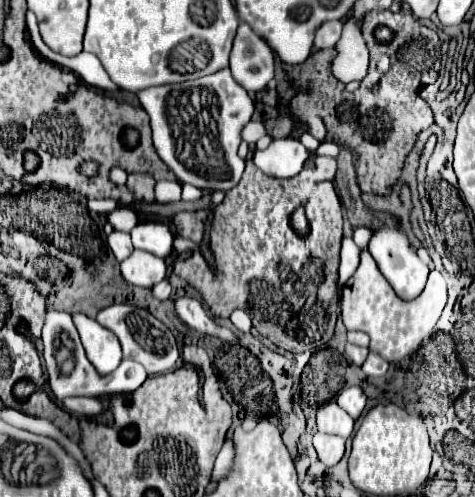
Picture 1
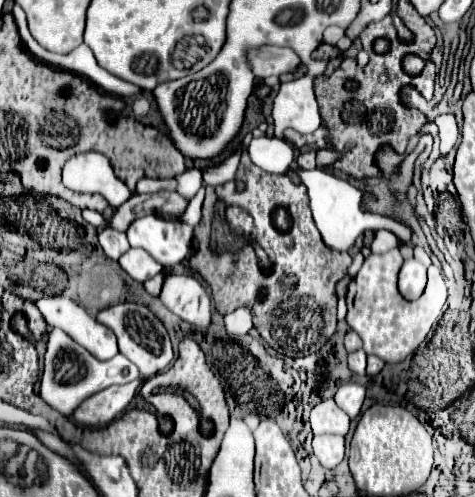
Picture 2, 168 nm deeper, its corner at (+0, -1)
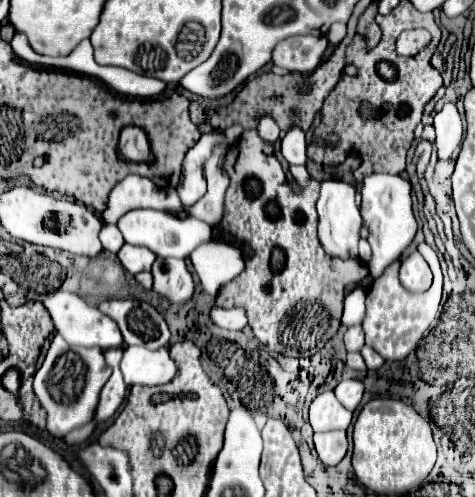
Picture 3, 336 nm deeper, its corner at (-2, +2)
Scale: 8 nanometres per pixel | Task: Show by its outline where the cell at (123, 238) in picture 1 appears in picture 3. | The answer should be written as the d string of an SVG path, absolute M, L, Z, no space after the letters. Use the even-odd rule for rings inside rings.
M108 224L108 226L104 226L104 228L100 230L100 242L102 242L104 250L108 250L108 252L112 252L112 254L116 254L116 252L122 248L124 238L122 238L122 234L120 234L118 226Z

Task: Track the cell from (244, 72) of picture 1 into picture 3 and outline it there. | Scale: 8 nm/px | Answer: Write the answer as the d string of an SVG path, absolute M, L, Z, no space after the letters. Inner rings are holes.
M292 36L276 44L272 50L272 62L288 72L312 72L324 58L328 40L316 36Z

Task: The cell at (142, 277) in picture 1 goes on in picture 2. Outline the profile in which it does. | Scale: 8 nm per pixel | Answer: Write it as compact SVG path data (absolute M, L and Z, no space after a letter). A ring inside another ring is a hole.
M128 249L120 259L118 259L120 267L134 279L134 281L146 281L150 277L154 277L156 273L162 273L162 265L158 261L154 261L154 257L150 257L150 253L146 253L144 249Z

